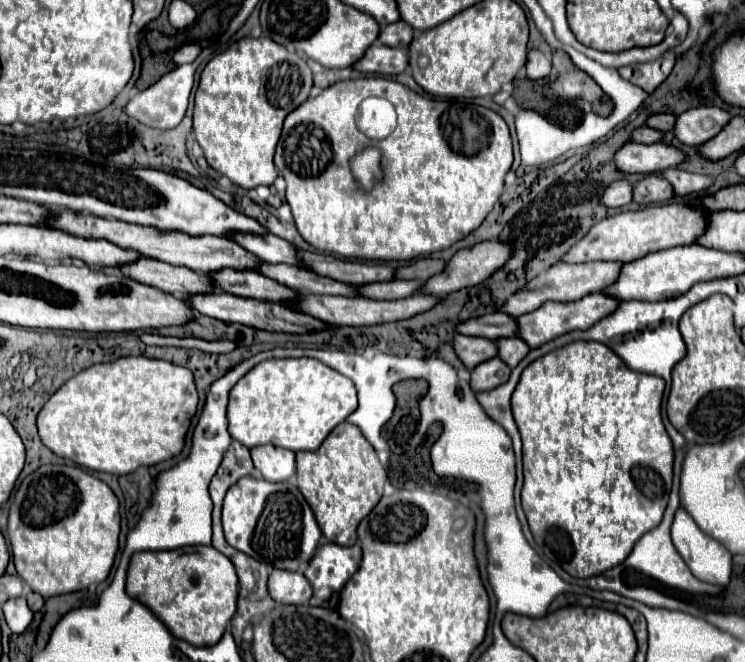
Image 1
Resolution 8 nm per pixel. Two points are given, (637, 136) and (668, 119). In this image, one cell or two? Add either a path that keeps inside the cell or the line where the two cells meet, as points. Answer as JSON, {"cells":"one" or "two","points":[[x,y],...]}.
{"cells":"two","points":[[646,125],[650,128],[654,128],[654,130],[659,130],[663,133]]}

